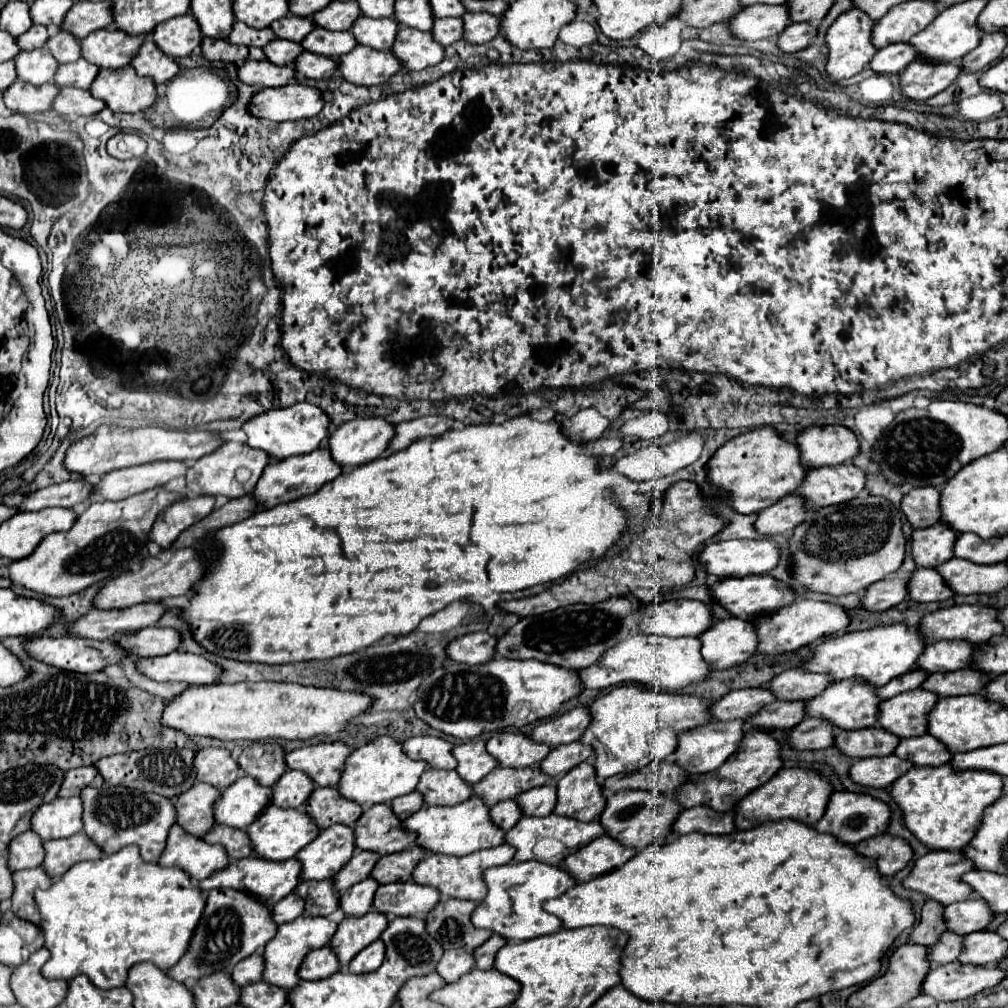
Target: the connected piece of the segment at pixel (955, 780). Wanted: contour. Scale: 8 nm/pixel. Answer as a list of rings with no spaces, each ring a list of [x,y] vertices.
[[[912,766],[892,784],[890,796],[902,810],[904,826],[930,850],[962,850],[974,836],[986,806],[1002,796],[1002,776],[984,770],[954,772],[952,766]]]

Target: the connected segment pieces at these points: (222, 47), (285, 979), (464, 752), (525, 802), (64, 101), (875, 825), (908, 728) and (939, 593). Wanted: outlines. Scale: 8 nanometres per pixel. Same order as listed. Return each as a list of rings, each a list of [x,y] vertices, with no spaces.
[[[204,38],[202,40],[202,56],[206,60],[210,60],[210,62],[232,62],[232,64],[240,64],[242,60],[248,58],[248,48],[246,46],[228,44],[226,40]]]
[[[298,916],[294,922],[286,922],[282,926],[278,926],[276,936],[266,944],[264,948],[264,972],[262,972],[262,980],[270,982],[282,990],[290,990],[290,986],[294,986],[296,982],[300,982],[298,978],[298,966],[304,958],[304,954],[308,954],[310,950],[322,948],[330,942],[330,938],[336,934],[336,922],[328,920],[328,918],[314,918],[314,916]]]
[[[482,740],[458,744],[452,748],[452,754],[458,760],[458,776],[468,784],[478,782],[478,778],[484,778],[492,768],[496,768],[494,758],[486,754],[486,744]]]
[[[548,786],[532,788],[516,798],[516,804],[524,816],[546,816],[554,810],[554,802],[556,802],[556,788]]]
[[[62,88],[52,102],[52,110],[64,118],[92,116],[102,110],[102,102],[98,102],[98,98],[90,98],[88,90]]]
[[[834,792],[828,800],[828,806],[826,806],[822,820],[814,828],[822,834],[832,834],[842,844],[858,844],[866,838],[872,838],[878,832],[884,832],[888,822],[890,822],[890,808],[884,802],[874,800],[868,794]]]
[[[924,690],[902,692],[890,700],[882,700],[878,706],[878,724],[898,738],[922,736],[926,734],[924,714],[928,714],[934,704],[934,694],[926,694]]]
[[[918,568],[908,582],[908,598],[914,602],[942,602],[952,598],[952,588],[934,568]]]

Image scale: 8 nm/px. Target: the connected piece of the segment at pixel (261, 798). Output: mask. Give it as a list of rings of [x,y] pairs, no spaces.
[[[240,776],[228,790],[222,790],[218,802],[214,802],[214,820],[216,824],[244,830],[268,804],[270,788],[258,786],[254,778]]]

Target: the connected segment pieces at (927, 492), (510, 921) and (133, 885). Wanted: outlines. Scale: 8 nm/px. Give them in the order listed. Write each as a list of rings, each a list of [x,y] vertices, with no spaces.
[[[932,486],[914,488],[902,500],[902,512],[914,528],[930,528],[940,522],[940,492]]]
[[[536,860],[508,862],[496,868],[488,868],[482,872],[482,880],[486,882],[488,894],[472,912],[472,924],[476,928],[492,930],[494,934],[500,934],[506,940],[530,940],[560,930],[562,922],[546,910],[542,910],[542,904],[548,898],[562,896],[568,888],[576,884],[572,876],[560,870],[558,866],[548,866]]]
[[[126,846],[110,856],[102,856],[100,860],[74,864],[48,890],[36,890],[34,902],[40,910],[44,948],[50,950],[50,960],[42,966],[42,976],[48,980],[70,980],[78,974],[86,974],[94,986],[110,990],[124,986],[130,966],[138,962],[152,962],[160,970],[174,966],[174,962],[182,958],[190,934],[194,934],[206,894],[198,890],[184,870],[142,862],[138,848]]]

